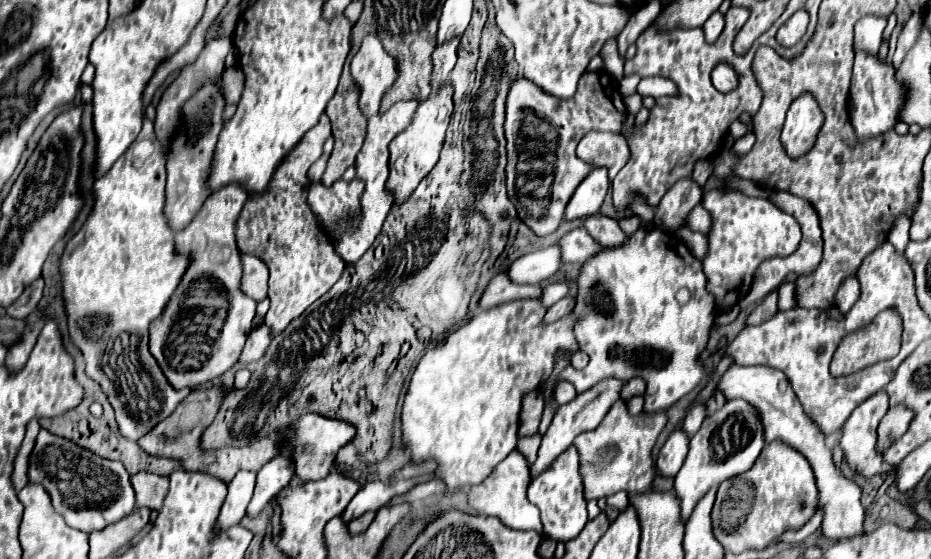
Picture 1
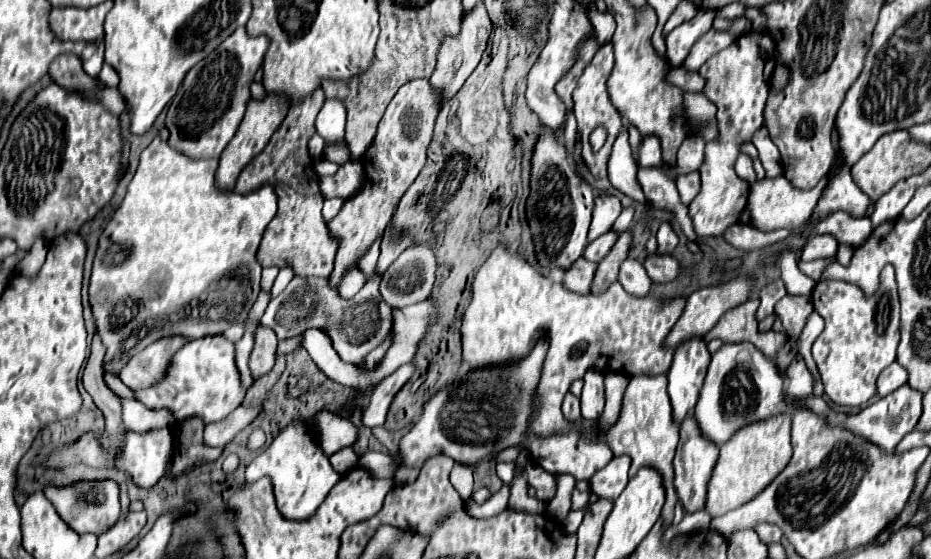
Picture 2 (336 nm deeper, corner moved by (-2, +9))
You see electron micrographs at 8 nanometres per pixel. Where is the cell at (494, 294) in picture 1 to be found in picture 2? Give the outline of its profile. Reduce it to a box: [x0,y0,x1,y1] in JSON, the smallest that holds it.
[562,259,596,295]

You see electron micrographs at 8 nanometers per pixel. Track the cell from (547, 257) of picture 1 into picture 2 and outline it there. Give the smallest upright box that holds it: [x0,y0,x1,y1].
[582,231,616,263]

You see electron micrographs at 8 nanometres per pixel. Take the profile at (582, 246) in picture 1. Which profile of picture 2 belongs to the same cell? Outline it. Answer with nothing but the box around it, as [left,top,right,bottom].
[618,259,652,297]

